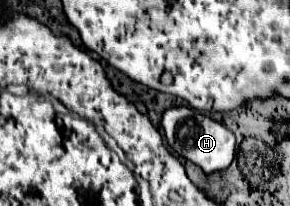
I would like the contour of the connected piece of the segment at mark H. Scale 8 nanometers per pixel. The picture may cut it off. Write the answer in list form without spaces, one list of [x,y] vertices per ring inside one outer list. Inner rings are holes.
[[[173,106],[169,110],[165,110],[163,118],[161,118],[161,126],[167,138],[167,144],[173,152],[177,152],[179,156],[191,160],[193,164],[201,166],[203,172],[217,172],[217,170],[225,170],[233,158],[235,158],[235,134],[225,128],[223,124],[215,122],[213,118],[187,108],[187,106]]]

